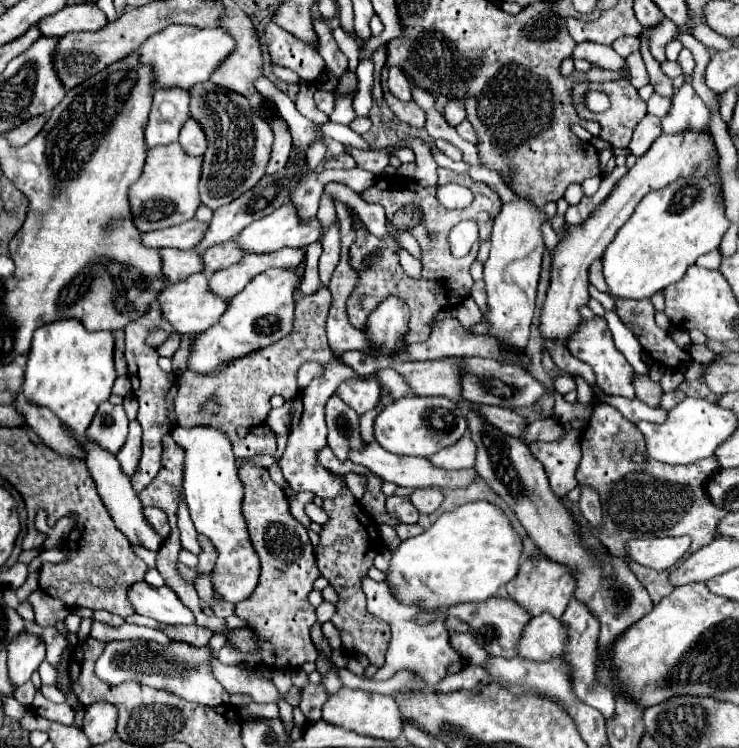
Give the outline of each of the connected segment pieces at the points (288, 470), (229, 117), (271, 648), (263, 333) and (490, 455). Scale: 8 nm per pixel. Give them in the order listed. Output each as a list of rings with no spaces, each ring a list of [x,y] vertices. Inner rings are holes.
[[[334,356],[328,364],[326,364],[326,372],[322,378],[316,378],[310,382],[308,388],[304,388],[298,394],[298,404],[302,406],[302,412],[294,414],[294,422],[292,422],[292,430],[288,436],[288,446],[286,452],[280,460],[280,468],[284,472],[284,478],[288,480],[288,484],[296,490],[296,492],[314,492],[320,498],[336,498],[340,496],[340,492],[346,488],[344,476],[338,474],[330,474],[328,470],[324,470],[318,460],[316,460],[316,452],[320,448],[326,446],[326,422],[324,422],[324,404],[326,400],[332,396],[332,392],[336,390],[336,384],[340,384],[340,380],[348,380],[352,378],[354,372],[350,368],[344,368],[344,364],[340,364],[338,356]]]
[[[210,80],[204,84],[196,84],[190,92],[192,116],[200,120],[200,124],[204,124],[204,130],[208,132],[208,150],[204,152],[200,180],[200,200],[208,208],[216,210],[248,192],[266,174],[274,136],[270,126],[252,112],[244,96]]]
[[[244,462],[240,468],[240,480],[244,484],[244,516],[262,562],[262,574],[254,596],[236,604],[236,616],[250,624],[258,638],[258,652],[242,654],[226,644],[216,656],[222,664],[244,662],[250,666],[266,664],[276,668],[296,668],[304,662],[314,662],[318,652],[310,640],[310,628],[316,622],[316,608],[308,602],[308,594],[316,576],[320,576],[320,570],[314,560],[308,530],[292,516],[288,498],[282,494],[280,486],[274,484],[268,468]]]
[[[298,266],[292,268],[270,268],[258,274],[242,292],[238,292],[228,306],[228,312],[220,322],[206,332],[198,334],[192,344],[192,354],[188,366],[196,372],[212,372],[220,364],[234,360],[236,356],[246,356],[248,352],[266,348],[276,340],[288,336],[294,324],[294,290],[300,286],[300,276],[296,276]]]
[[[478,410],[466,412],[470,436],[478,446],[476,456],[476,472],[488,480],[496,494],[516,512],[518,520],[526,528],[526,534],[538,544],[538,548],[552,560],[560,560],[568,564],[576,572],[576,590],[574,598],[582,600],[600,620],[600,640],[598,648],[608,650],[610,644],[618,640],[630,626],[634,626],[640,618],[644,618],[652,610],[652,600],[646,588],[638,582],[638,578],[630,572],[628,564],[620,558],[606,554],[590,554],[586,552],[576,536],[576,522],[572,514],[564,508],[562,498],[558,498],[548,488],[548,478],[544,474],[542,464],[530,454],[530,448],[514,436],[508,436],[488,424],[480,416]]]

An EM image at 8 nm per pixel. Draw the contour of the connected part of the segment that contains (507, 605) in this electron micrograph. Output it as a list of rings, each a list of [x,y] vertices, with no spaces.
[[[488,598],[484,602],[468,602],[468,604],[456,604],[448,608],[450,616],[458,616],[464,622],[470,624],[470,632],[474,634],[476,642],[484,646],[492,656],[502,656],[502,658],[516,658],[518,656],[518,640],[520,632],[528,626],[528,620],[532,620],[530,612],[524,612],[520,604],[516,604],[510,598]]]

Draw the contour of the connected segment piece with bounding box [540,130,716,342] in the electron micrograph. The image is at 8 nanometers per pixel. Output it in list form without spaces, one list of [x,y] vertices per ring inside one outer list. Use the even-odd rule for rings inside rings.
[[[682,130],[676,134],[662,134],[656,138],[652,148],[636,162],[634,168],[620,180],[616,190],[608,196],[604,204],[592,214],[582,225],[572,225],[570,234],[560,238],[560,244],[552,256],[552,280],[548,288],[548,296],[542,308],[540,330],[544,338],[566,342],[566,338],[576,330],[580,316],[578,308],[588,300],[588,266],[604,254],[620,226],[632,216],[638,202],[652,190],[662,188],[682,176],[706,176],[714,164],[716,144],[712,134],[696,132],[696,130]]]

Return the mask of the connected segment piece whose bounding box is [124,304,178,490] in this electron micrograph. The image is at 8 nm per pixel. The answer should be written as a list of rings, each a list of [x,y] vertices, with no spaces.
[[[154,304],[150,308],[150,312],[146,316],[142,316],[140,320],[134,320],[132,324],[128,324],[128,328],[124,328],[126,332],[126,360],[128,367],[128,376],[132,392],[140,404],[138,408],[138,422],[142,424],[144,436],[142,436],[142,458],[138,462],[138,468],[132,474],[132,486],[134,488],[146,488],[158,474],[161,465],[162,454],[162,438],[166,434],[170,434],[170,430],[178,424],[178,416],[174,412],[174,398],[178,394],[178,378],[176,374],[168,374],[158,366],[158,352],[150,346],[148,348],[148,334],[152,332],[152,328],[160,328],[166,334],[172,334],[172,324],[168,324],[168,320],[164,320],[160,306]]]

